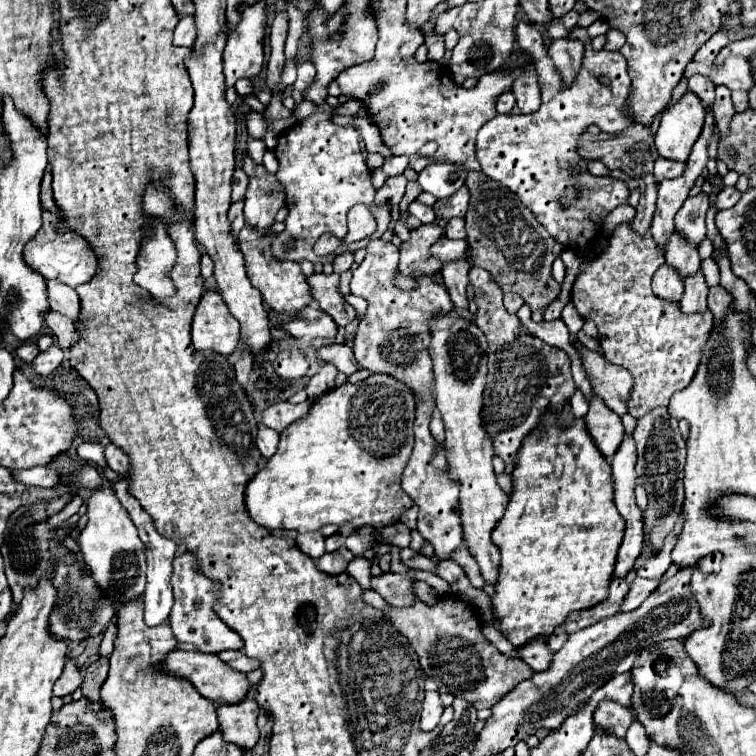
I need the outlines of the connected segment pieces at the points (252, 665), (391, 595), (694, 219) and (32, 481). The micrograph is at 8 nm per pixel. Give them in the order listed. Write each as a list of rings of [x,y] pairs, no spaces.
[[[240,654],[240,656],[236,656],[236,658],[230,660],[230,666],[234,670],[238,670],[238,672],[250,672],[250,670],[256,670],[260,666],[260,662],[248,658],[246,654]]]
[[[382,572],[380,576],[372,578],[372,588],[390,604],[394,606],[410,606],[414,602],[414,592],[410,588],[414,578],[392,574],[392,572]]]
[[[700,192],[698,196],[686,198],[684,206],[678,210],[674,218],[676,234],[680,234],[680,238],[684,238],[694,246],[700,246],[700,242],[706,238],[706,224],[704,224],[706,210],[708,210],[708,194]]]
[[[36,466],[36,468],[28,468],[28,470],[16,470],[12,472],[12,476],[18,482],[24,482],[26,486],[42,486],[42,488],[50,488],[56,484],[58,474],[46,466]]]

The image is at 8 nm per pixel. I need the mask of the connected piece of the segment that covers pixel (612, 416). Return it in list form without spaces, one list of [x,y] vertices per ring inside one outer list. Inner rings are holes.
[[[592,392],[586,420],[588,420],[588,432],[592,434],[596,446],[610,460],[624,438],[624,426],[620,422],[620,416],[608,410],[608,406],[604,406],[604,400]]]

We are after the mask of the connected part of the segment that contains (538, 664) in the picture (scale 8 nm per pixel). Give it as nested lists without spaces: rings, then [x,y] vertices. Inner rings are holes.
[[[532,638],[532,642],[526,642],[524,646],[516,648],[516,652],[536,672],[546,670],[550,666],[550,662],[552,662],[552,652],[550,652],[544,638]]]

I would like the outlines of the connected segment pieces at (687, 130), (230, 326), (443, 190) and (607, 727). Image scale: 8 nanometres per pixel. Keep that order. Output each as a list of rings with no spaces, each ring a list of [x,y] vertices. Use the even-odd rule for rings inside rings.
[[[686,92],[680,102],[670,106],[670,110],[662,114],[656,132],[656,150],[660,158],[686,162],[704,126],[704,114],[702,102],[692,92]]]
[[[206,290],[192,320],[194,348],[230,356],[238,348],[238,332],[240,326],[224,306],[218,290]]]
[[[432,162],[418,174],[418,184],[424,192],[434,194],[436,198],[448,198],[466,182],[466,170],[458,164]]]
[[[604,700],[604,702],[600,702],[600,706],[594,712],[594,726],[604,730],[604,732],[616,734],[618,738],[624,738],[624,734],[626,734],[630,724],[632,724],[630,712],[624,710],[616,702]]]

